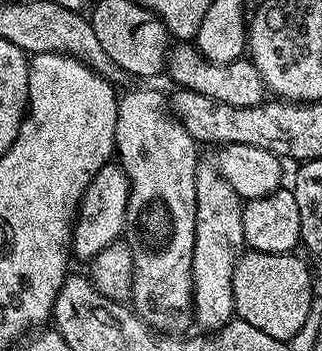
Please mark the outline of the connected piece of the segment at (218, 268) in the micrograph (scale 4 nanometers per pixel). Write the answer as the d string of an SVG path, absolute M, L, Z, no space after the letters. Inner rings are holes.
M200 166L195 172L195 188L197 189L197 217L195 218L195 244L193 245L193 289L195 290L195 313L193 316L196 324L200 323L204 327L204 332L214 333L231 322L235 315L233 299L233 273L234 267L239 261L240 255L245 251L243 241L243 226L241 217L243 216L244 200L225 181L225 177L219 174L214 166Z

